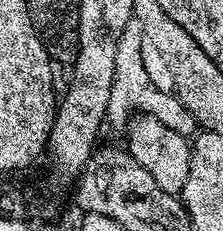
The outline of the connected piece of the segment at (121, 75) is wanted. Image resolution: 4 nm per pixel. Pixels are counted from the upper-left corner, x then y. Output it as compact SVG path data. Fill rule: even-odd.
M129 21L120 36L119 47L115 54L115 80L112 82L110 101L106 112L106 119L112 124L124 125L129 117L132 117L138 110L145 109L151 112L157 121L163 122L165 126L175 130L183 137L194 135L197 130L197 123L193 115L177 100L172 93L158 93L156 89L148 89L145 93L143 89L137 88L138 84L148 87L151 82L147 62L141 56L143 52L142 28L137 21Z

